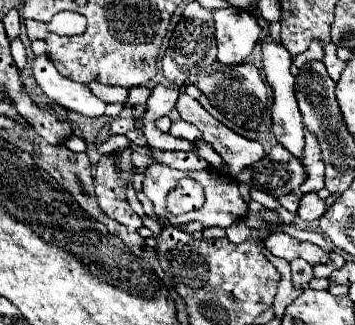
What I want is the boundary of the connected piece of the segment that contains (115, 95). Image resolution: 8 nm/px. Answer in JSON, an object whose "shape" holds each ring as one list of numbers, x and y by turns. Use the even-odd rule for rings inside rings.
{"shape":[[92,82,90,84,90,90,104,102,120,102,120,104,126,104,128,100,128,90,126,88,112,88,112,86,104,86,104,84,98,84,98,82]]}

